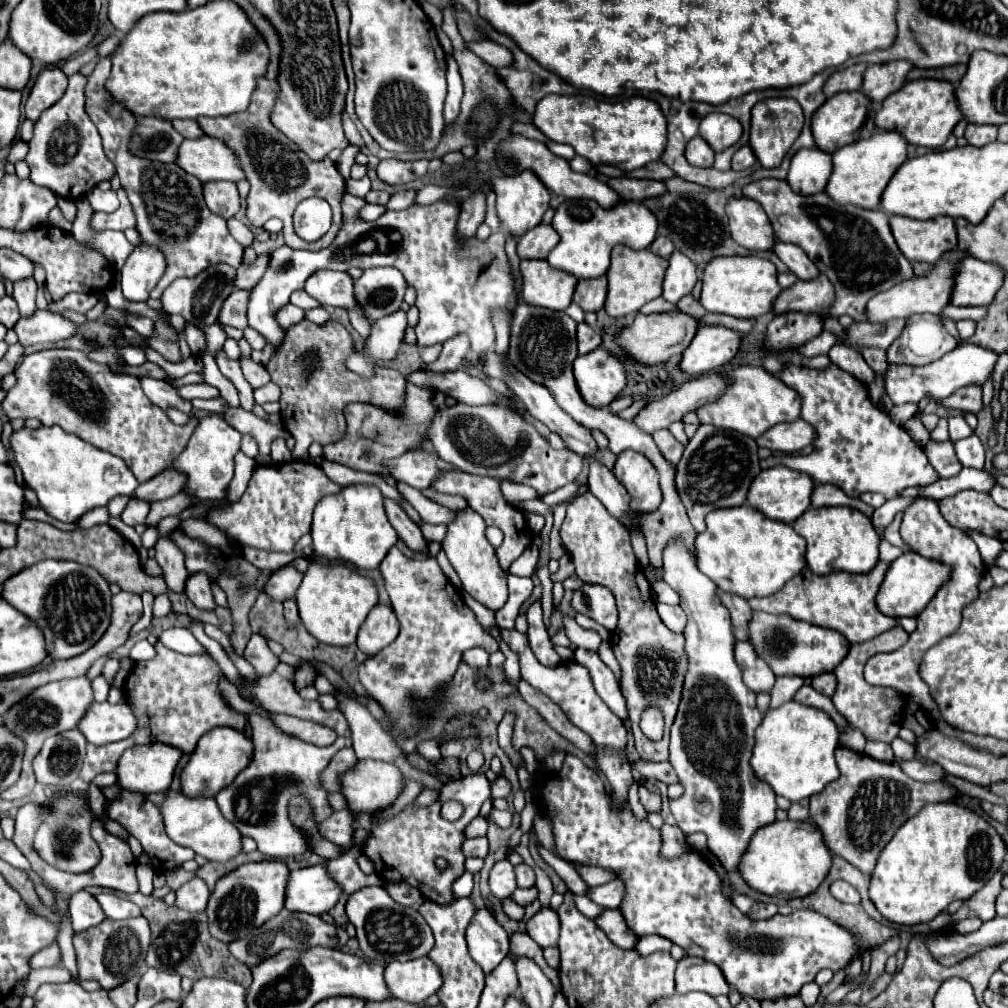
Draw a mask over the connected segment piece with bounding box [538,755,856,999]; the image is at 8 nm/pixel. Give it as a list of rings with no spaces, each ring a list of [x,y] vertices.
[[[566,755],[562,769],[538,785],[538,795],[542,809],[552,815],[556,851],[560,853],[560,857],[566,861],[582,861],[584,865],[612,869],[626,883],[626,895],[622,899],[620,911],[628,927],[638,937],[662,935],[680,945],[688,955],[716,963],[722,969],[726,981],[742,995],[752,995],[756,999],[798,995],[800,987],[814,981],[820,969],[838,971],[856,953],[856,937],[852,933],[810,909],[792,911],[790,915],[778,913],[766,921],[752,921],[744,917],[730,901],[724,899],[720,891],[720,879],[714,873],[712,865],[696,853],[686,853],[680,859],[672,861],[660,859],[660,829],[654,829],[648,821],[638,821],[632,815],[630,807],[626,807],[624,811],[608,809],[610,797],[606,795],[600,777],[594,769],[586,767],[574,755]]]

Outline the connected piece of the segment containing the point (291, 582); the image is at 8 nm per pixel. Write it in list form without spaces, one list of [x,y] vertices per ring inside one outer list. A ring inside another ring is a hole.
[[[284,565],[276,573],[272,573],[264,587],[264,593],[270,597],[270,601],[286,601],[296,595],[300,581],[302,573],[298,573],[292,565]]]

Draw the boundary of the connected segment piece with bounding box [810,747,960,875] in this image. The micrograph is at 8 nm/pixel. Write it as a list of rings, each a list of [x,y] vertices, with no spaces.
[[[848,747],[836,749],[840,777],[810,797],[810,821],[822,831],[828,849],[866,875],[872,875],[880,851],[898,827],[914,817],[926,803],[954,801],[960,791],[948,781],[918,783],[904,775],[898,763],[882,763]]]

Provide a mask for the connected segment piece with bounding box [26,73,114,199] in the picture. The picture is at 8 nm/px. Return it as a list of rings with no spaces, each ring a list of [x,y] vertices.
[[[82,73],[70,77],[64,97],[48,107],[36,121],[34,137],[30,139],[30,151],[26,155],[32,181],[66,199],[78,199],[86,195],[96,183],[114,175],[114,165],[108,161],[102,149],[100,133],[84,109],[84,87],[86,77]]]

